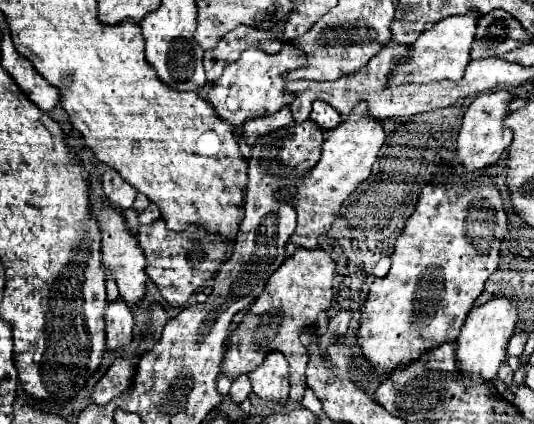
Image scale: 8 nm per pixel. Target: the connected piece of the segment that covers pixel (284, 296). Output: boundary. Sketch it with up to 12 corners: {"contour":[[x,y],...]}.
{"contour":[[296,248],[268,278],[222,362],[232,380],[270,350],[302,394],[300,330],[332,306],[336,262]]}

